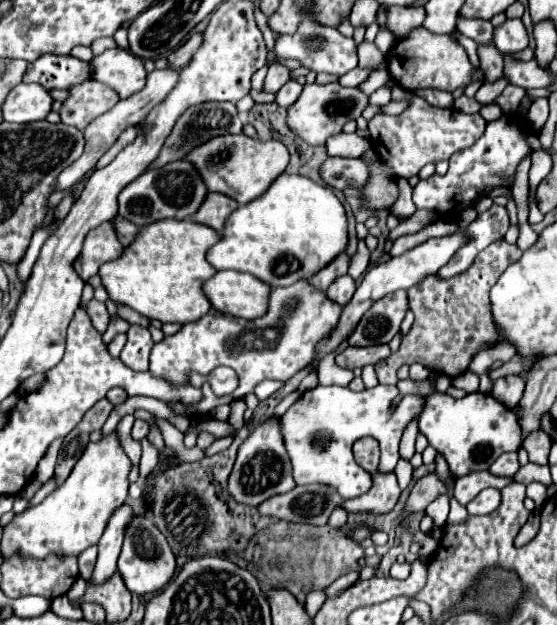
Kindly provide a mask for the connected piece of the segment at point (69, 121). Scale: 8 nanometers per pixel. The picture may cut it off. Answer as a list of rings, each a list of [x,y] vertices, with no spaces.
[[[100,81],[82,83],[80,87],[70,87],[70,97],[68,101],[64,101],[64,107],[60,111],[62,123],[84,131],[84,127],[96,115],[102,115],[118,101],[120,97],[110,87],[104,87],[104,83]]]

